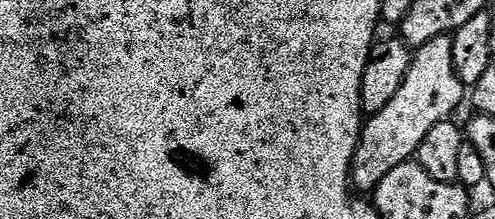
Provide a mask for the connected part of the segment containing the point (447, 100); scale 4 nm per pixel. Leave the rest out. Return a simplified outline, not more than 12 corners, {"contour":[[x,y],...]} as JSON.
{"contour":[[451,35],[412,54],[381,113],[364,122],[352,188],[374,192],[448,122],[465,88]]}

